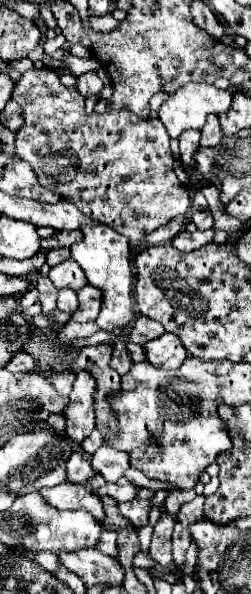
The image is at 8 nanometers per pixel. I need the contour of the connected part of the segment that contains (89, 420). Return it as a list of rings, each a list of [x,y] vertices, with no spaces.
[[[81,370],[69,396],[69,408],[65,408],[65,434],[73,442],[81,442],[95,430],[95,392],[97,382],[93,374]]]

